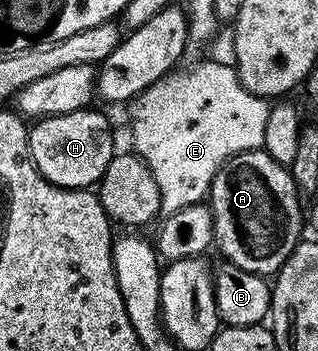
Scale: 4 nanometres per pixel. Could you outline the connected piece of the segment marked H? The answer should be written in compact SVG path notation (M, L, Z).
M92 109L43 117L29 129L30 156L38 172L55 186L65 186L68 190L95 187L106 172L106 164L110 164L114 153L112 126L106 115Z

